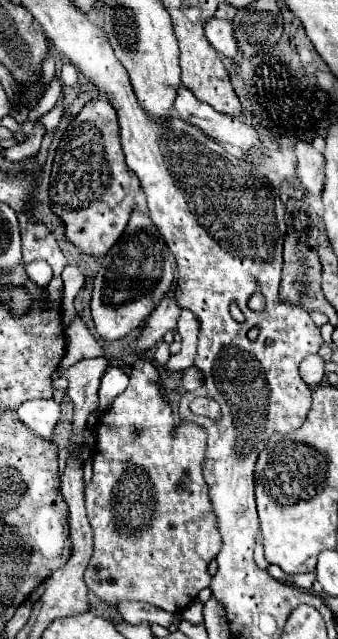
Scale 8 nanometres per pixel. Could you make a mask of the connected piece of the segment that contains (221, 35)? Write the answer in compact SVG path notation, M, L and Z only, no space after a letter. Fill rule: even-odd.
M209 19L205 23L205 35L209 39L209 43L225 57L235 59L239 55L239 45L237 39L233 35L233 25L229 21L221 21L221 19Z

